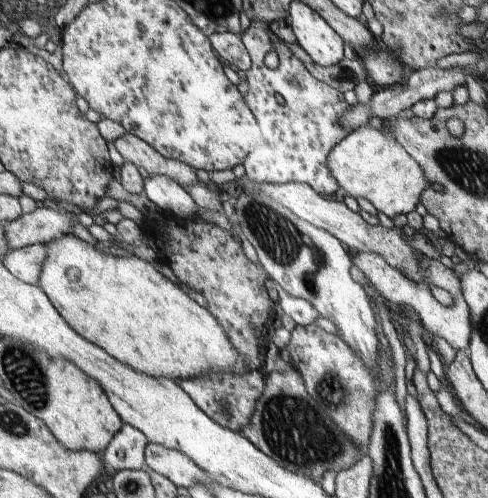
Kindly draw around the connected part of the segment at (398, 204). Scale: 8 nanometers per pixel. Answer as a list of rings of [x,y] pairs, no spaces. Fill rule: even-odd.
[[[369,125],[364,126],[344,138],[335,150],[332,150],[330,166],[340,186],[347,194],[370,200],[380,212],[390,219],[398,215],[408,215],[415,211],[428,180],[422,168],[399,142],[396,142],[392,130],[384,125],[384,132]]]

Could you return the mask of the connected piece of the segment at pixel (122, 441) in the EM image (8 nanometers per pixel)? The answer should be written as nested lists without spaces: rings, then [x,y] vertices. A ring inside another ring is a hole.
[[[126,423],[124,429],[103,455],[106,477],[114,478],[122,470],[142,470],[148,467],[146,450],[150,438],[136,426]]]

